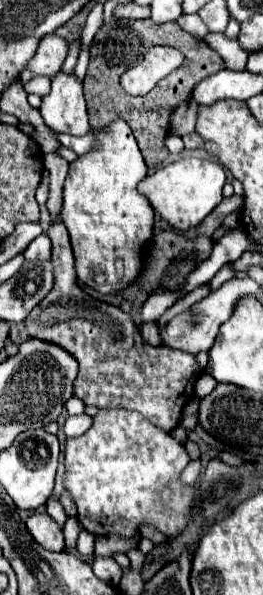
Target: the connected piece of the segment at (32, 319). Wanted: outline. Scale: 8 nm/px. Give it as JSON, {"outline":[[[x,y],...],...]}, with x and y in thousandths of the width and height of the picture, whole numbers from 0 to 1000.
{"outline":[[[198,368],[175,395],[198,402],[213,476],[175,503],[152,506],[91,536],[99,563],[213,576],[289,600],[304,624],[281,644],[281,667],[312,671],[319,681],[365,681],[373,687],[502,687],[540,694],[616,724],[646,728],[684,711],[700,684],[738,667],[738,640],[768,624],[738,597],[624,580],[563,583],[487,526],[342,499],[297,482],[281,429],[243,375]]]}

